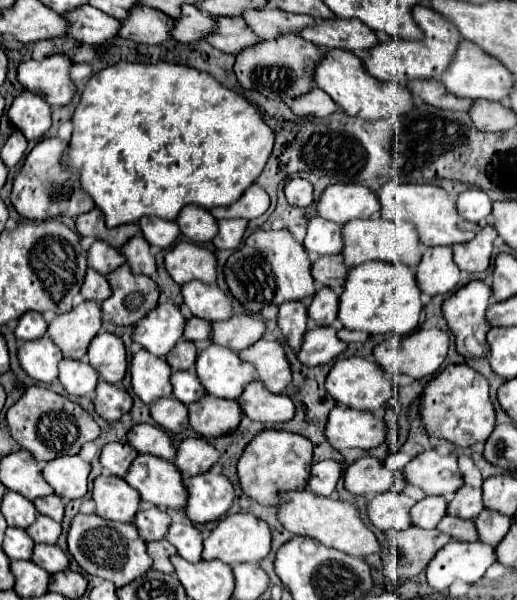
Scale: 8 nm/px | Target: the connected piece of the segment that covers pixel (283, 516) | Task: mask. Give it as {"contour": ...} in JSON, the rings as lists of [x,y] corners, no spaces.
{"contour":[[[309,490],[283,492],[281,504],[277,506],[277,518],[283,524],[283,528],[289,530],[291,534],[313,538],[327,548],[335,548],[351,556],[369,556],[369,554],[379,552],[379,542],[375,534],[359,518],[357,508],[349,502],[317,496],[317,494],[311,494]]]}

